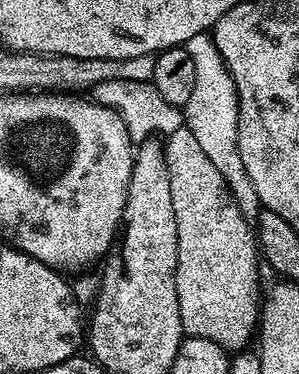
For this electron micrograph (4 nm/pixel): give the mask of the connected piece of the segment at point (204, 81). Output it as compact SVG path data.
M211 34L190 37L186 46L194 60L194 90L186 108L186 126L194 133L207 159L222 173L238 209L247 220L255 221L262 208L254 184L250 182L250 173L246 173L242 165L242 153L238 153L238 93L234 77L230 77L224 58L216 52Z

